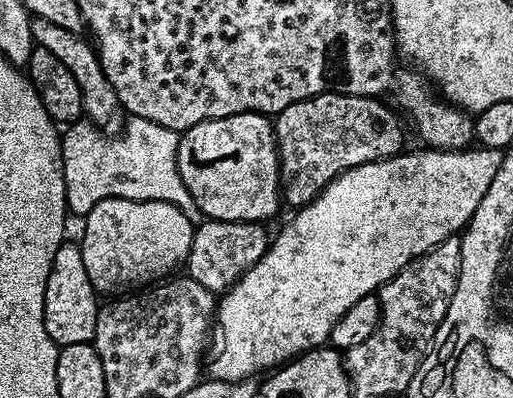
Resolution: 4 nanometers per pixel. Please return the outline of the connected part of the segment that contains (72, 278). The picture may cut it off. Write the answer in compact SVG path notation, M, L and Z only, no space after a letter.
M62 242L60 249L55 253L43 301L45 328L51 341L55 341L58 348L90 342L95 333L95 321L99 310L99 295L93 290L91 277L87 277L81 248L76 242L69 242Z

